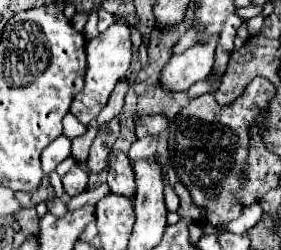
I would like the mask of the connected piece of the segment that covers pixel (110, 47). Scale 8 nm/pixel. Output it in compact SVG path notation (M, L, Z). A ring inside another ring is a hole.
M118 21L110 25L104 33L100 33L96 39L90 39L86 43L86 73L84 73L84 87L82 91L72 99L70 113L74 113L84 125L90 125L98 113L106 107L108 97L114 89L114 85L128 75L130 67L130 57L132 57L132 41L130 41L130 27L126 21Z

